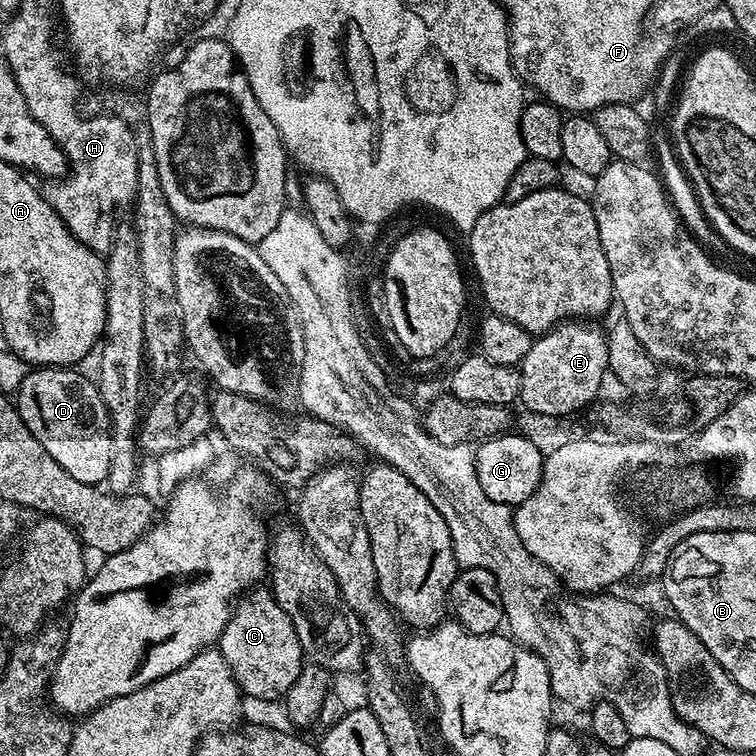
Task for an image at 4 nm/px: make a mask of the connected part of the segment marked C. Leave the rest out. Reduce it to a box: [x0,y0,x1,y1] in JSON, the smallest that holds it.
[218,586,306,701]

